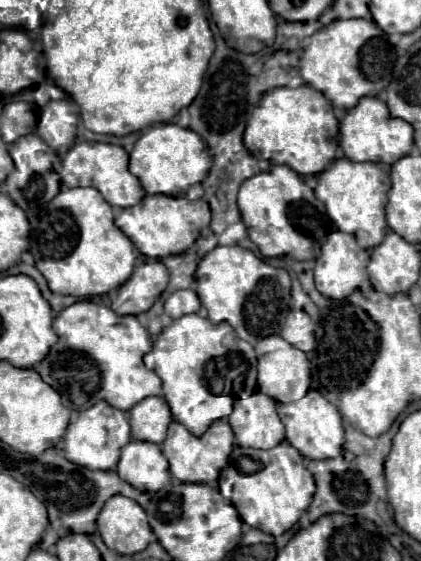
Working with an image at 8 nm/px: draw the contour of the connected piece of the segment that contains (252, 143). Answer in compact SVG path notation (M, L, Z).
M311 86L275 88L259 100L245 128L245 148L259 160L285 164L297 174L319 174L335 158L339 146L339 122L331 102Z

